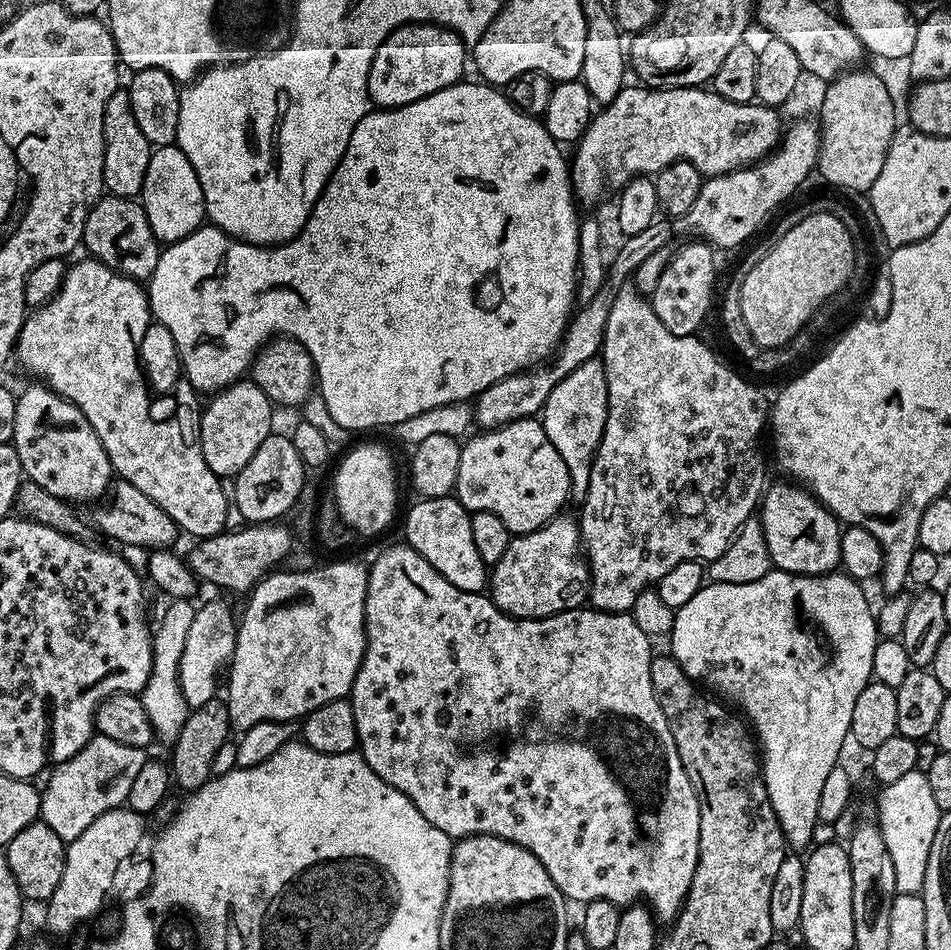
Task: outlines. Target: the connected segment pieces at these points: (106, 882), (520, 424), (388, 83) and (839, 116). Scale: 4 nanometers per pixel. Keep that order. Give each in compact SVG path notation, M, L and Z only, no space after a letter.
M127 806L98 816L76 840L67 843L62 879L46 902L46 926L54 934L66 934L94 917L112 891L115 871L124 859L141 847L145 817Z
M539 419L515 420L501 428L490 428L476 435L480 436L473 435L467 441L469 444L465 443L460 449L454 496L462 507L467 508L469 513L498 514L498 518L502 518L502 522L506 522L514 534L538 530L546 521L561 515L563 508L560 507L569 503L570 474L567 473L561 455L554 450L553 443L546 436Z
M404 24L378 46L368 75L368 95L373 105L401 108L457 83L464 72L466 45L455 32L439 24Z
M849 70L837 76L827 85L824 92L824 101L820 104L820 159L818 172L824 175L828 184L836 188L849 188L852 192L867 193L872 183L882 171L886 162L887 151L890 150L892 135L897 130L896 104L892 101L892 92L884 85L880 76L872 72L860 72L861 70Z

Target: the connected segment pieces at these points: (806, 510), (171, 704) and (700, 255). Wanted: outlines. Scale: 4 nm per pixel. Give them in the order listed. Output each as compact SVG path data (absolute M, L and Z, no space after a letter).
M795 483L776 484L767 489L758 508L758 519L773 565L796 576L826 576L840 568L841 521L807 488Z
M171 599L167 604L157 628L155 625L153 631L151 674L140 697L155 739L159 743L160 741L164 743L165 746L171 746L175 744L178 734L181 733L181 728L190 711L180 686L179 666L182 651L186 646L187 631L190 630L190 625L194 622L197 605L192 600L186 599Z
M695 242L685 248L673 251L668 264L658 278L658 286L650 294L654 314L666 330L679 336L690 336L699 333L708 311L712 308L712 291L716 288L716 256L713 245L708 242Z

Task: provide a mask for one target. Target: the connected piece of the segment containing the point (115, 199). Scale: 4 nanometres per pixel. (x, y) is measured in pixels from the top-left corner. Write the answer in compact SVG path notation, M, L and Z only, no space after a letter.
M101 195L95 206L88 209L84 227L83 247L88 247L87 255L101 260L107 268L122 276L129 276L137 282L147 282L158 266L162 244L150 228L147 212L139 199L127 196Z

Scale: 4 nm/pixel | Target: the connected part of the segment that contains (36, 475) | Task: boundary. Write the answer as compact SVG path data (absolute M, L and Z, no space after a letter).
M32 382L24 393L21 391L17 395L11 444L18 450L20 465L24 468L24 476L29 481L38 483L50 494L56 495L58 499L71 502L73 505L80 506L87 500L99 501L114 483L110 458L106 454L98 434L94 434L86 414L82 414L82 410L78 410L74 401L68 400L65 396L59 396L55 390L43 382Z

